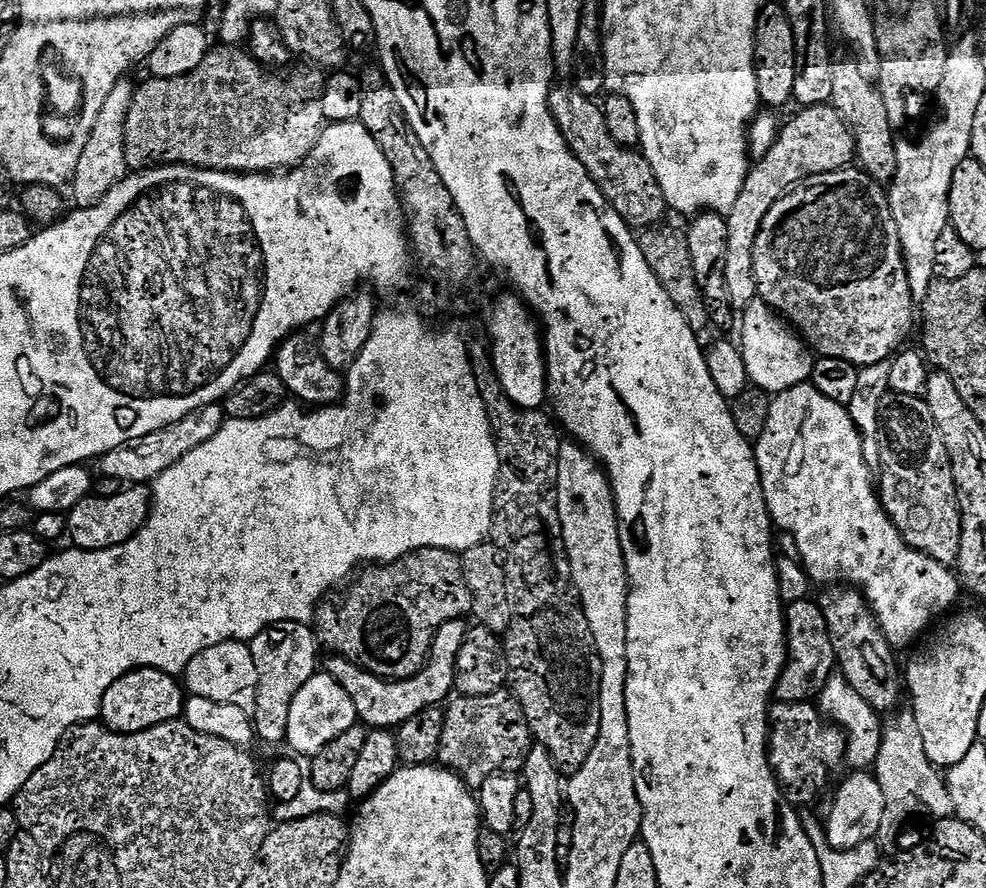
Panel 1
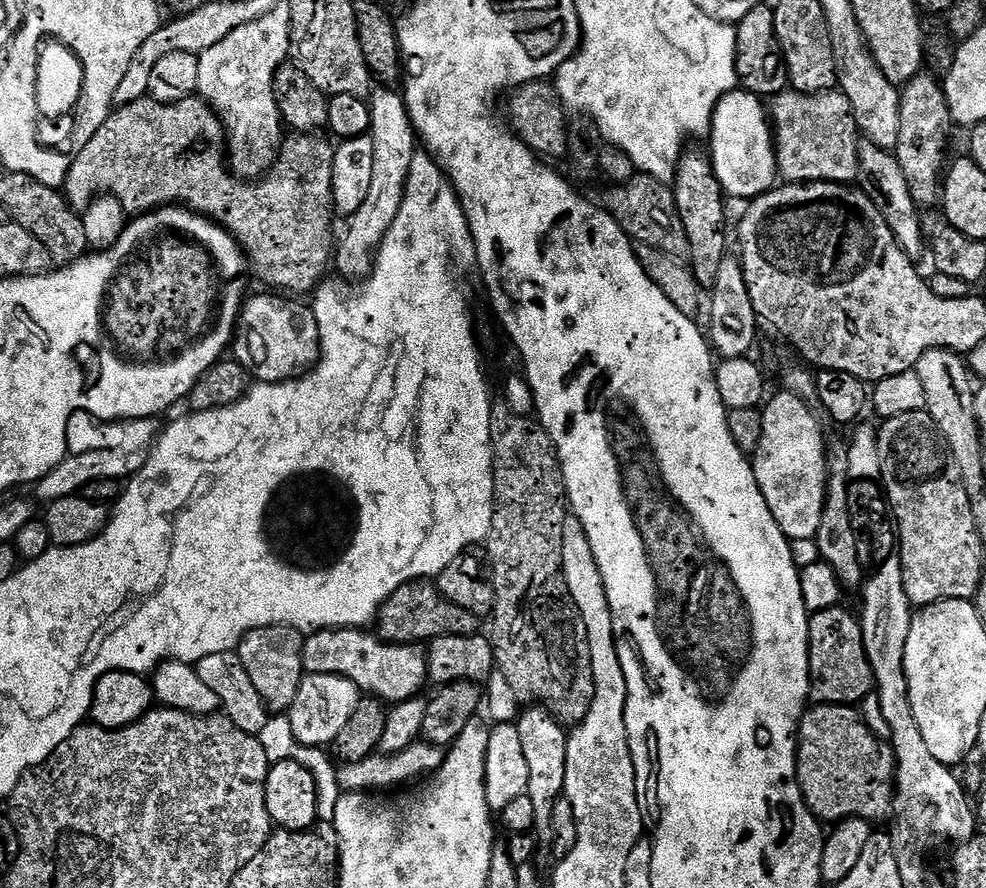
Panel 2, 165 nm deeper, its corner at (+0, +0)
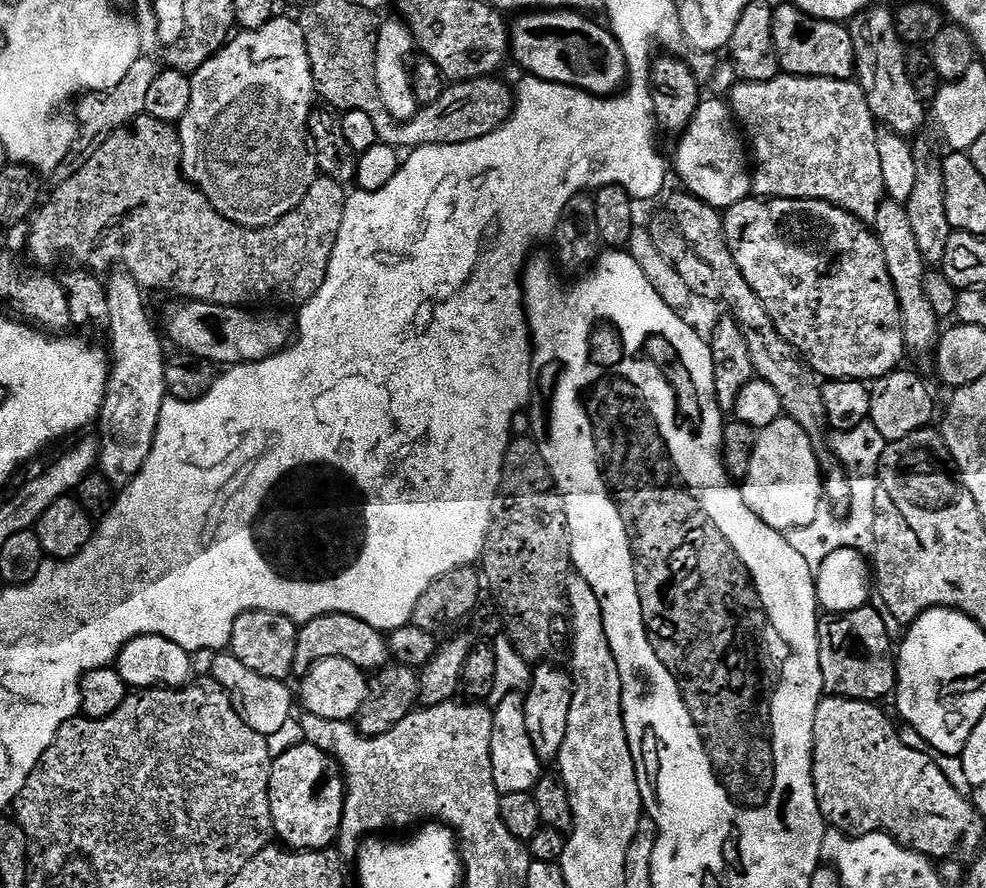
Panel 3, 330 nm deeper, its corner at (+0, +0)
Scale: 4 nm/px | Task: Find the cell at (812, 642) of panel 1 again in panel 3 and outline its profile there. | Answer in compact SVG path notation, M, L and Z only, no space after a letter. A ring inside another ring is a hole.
M872 607L828 614L819 621L818 658L822 666L824 691L828 696L880 702L883 696L891 697L895 693L898 656L888 633L889 621L879 607Z

